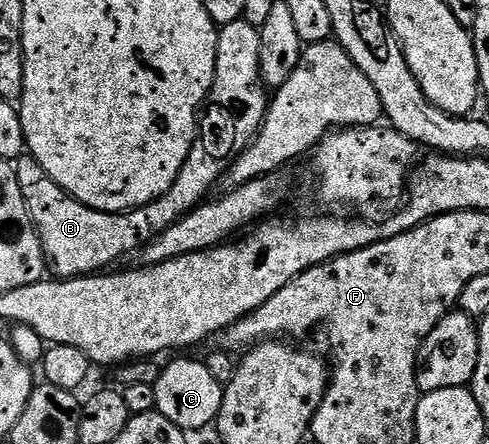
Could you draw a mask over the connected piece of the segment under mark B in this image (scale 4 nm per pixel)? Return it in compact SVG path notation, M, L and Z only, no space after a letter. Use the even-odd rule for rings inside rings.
M245 20L230 22L218 31L218 59L216 60L216 72L214 73L214 86L210 90L209 105L205 107L204 117L200 122L200 133L197 135L194 146L190 150L188 160L184 168L180 168L180 176L174 181L174 187L167 194L160 196L147 206L138 210L131 210L125 214L105 214L99 210L93 210L78 202L68 191L60 188L48 172L44 172L36 159L23 156L18 159L16 169L18 172L18 183L20 192L24 192L24 200L30 209L30 215L34 221L34 227L38 229L38 235L42 238L42 247L46 253L46 261L51 271L55 270L59 279L80 278L93 275L95 272L105 271L117 258L125 256L129 250L137 251L146 245L160 232L164 232L172 224L185 214L190 214L207 201L210 189L217 182L225 179L227 170L233 166L234 161L241 156L247 146L254 141L258 131L262 129L262 121L266 119L268 109L267 87L262 81L262 64L260 54L262 52L262 36L259 27Z

